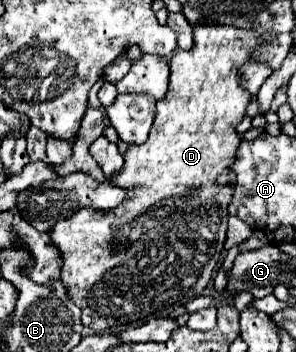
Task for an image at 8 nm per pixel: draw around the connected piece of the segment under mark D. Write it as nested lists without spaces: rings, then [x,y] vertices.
[[[195,27],[193,35],[193,49],[177,51],[169,61],[169,91],[157,101],[157,117],[149,139],[141,145],[130,145],[123,167],[109,177],[111,185],[127,191],[127,201],[111,211],[83,207],[69,219],[59,221],[49,233],[63,259],[61,281],[73,303],[81,309],[83,325],[93,327],[97,333],[145,317],[175,319],[179,307],[199,297],[209,285],[223,251],[227,207],[235,187],[235,175],[229,165],[241,143],[235,125],[243,119],[251,97],[241,87],[237,71],[263,39],[257,39],[253,31],[233,31],[233,27]]]

